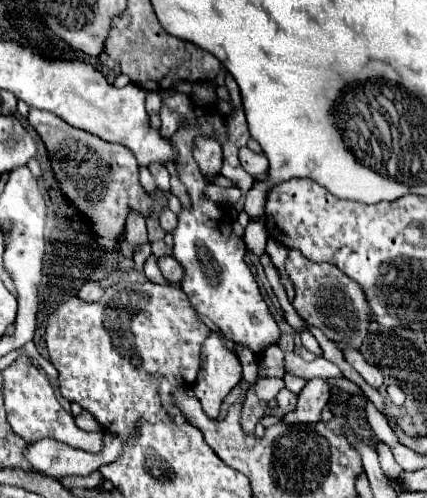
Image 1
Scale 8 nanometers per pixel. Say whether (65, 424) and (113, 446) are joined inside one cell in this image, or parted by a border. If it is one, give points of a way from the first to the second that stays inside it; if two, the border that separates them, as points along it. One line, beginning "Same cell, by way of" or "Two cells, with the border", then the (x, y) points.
Two cells, with the border (28, 444), (36, 443), (41, 439), (56, 439), (75, 449), (82, 449), (88, 453), (99, 453), (99, 451), (103, 450), (104, 445), (103, 431)

